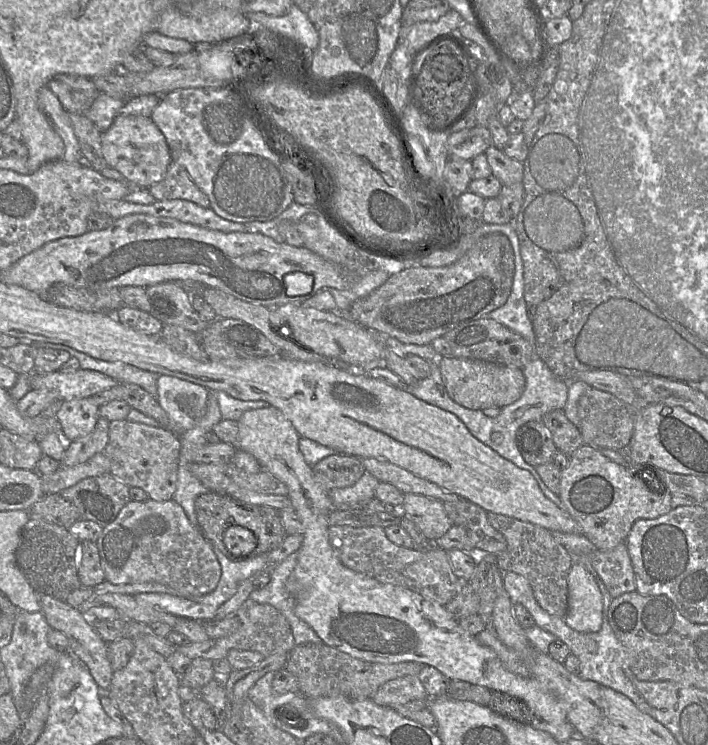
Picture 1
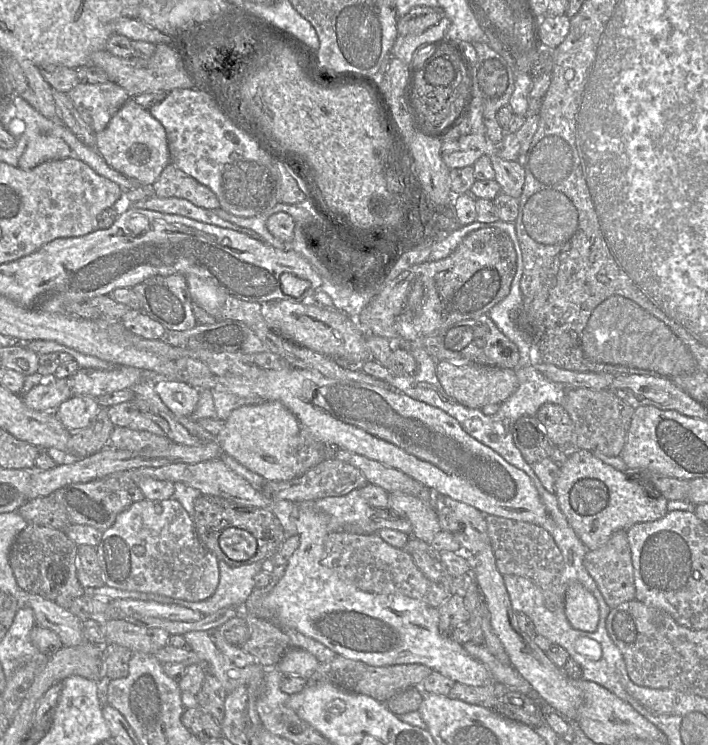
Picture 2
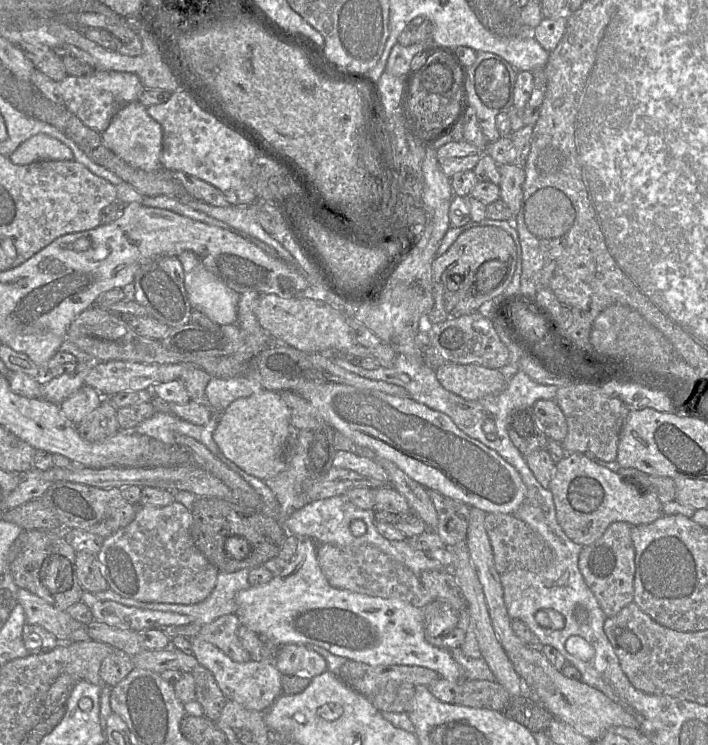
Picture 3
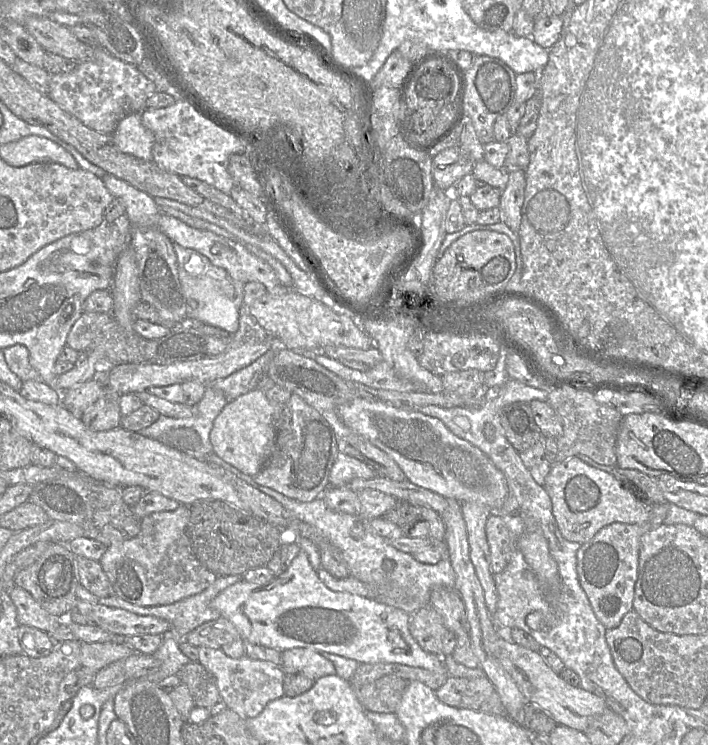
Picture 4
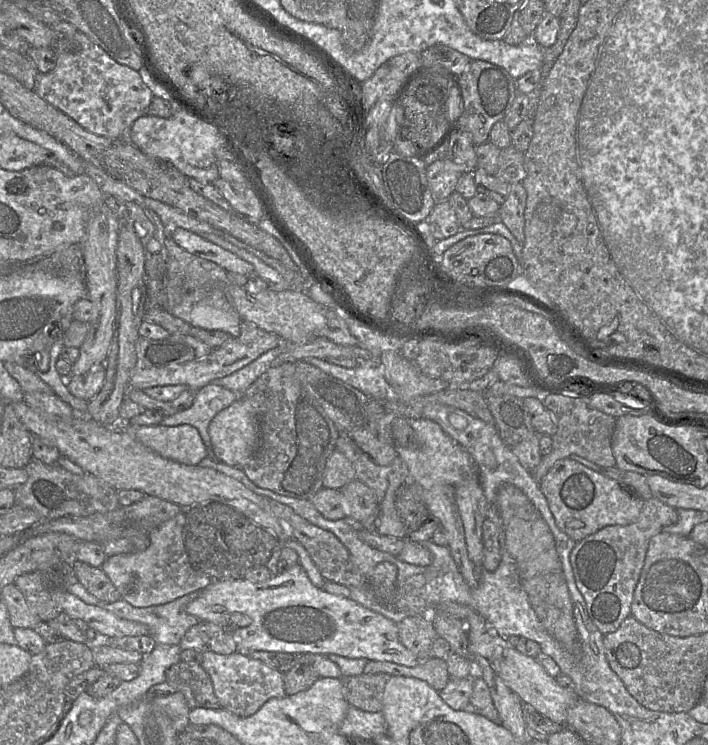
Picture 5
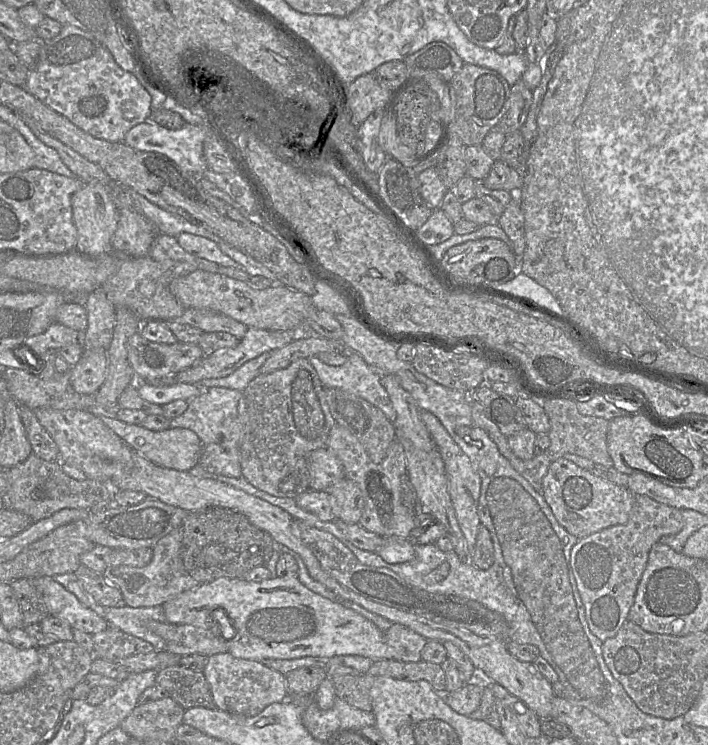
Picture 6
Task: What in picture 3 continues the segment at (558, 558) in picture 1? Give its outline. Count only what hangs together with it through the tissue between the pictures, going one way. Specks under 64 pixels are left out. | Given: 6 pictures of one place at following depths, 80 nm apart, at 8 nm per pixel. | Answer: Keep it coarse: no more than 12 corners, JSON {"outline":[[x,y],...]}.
{"outline":[[512,514],[484,524],[500,575],[539,572],[554,553]]}

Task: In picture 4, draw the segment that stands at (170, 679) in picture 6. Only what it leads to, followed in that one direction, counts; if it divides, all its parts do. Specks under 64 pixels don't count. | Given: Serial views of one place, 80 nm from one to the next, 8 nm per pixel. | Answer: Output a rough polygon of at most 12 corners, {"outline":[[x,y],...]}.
{"outline":[[200,663],[176,675],[195,706],[212,716],[227,709],[215,677]]}

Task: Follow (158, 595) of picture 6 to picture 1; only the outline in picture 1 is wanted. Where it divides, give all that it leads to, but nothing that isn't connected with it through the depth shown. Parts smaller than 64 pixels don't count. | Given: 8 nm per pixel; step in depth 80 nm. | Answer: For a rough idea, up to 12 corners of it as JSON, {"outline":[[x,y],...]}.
{"outline":[[172,499],[129,501],[96,544],[112,584],[199,596],[221,567]]}

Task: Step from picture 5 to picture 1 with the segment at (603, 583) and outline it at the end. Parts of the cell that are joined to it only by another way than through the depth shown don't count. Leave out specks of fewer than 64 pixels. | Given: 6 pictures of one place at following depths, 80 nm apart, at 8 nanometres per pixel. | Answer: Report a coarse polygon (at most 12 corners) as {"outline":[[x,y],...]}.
{"outline":[[626,542],[590,562],[612,598],[636,591]]}

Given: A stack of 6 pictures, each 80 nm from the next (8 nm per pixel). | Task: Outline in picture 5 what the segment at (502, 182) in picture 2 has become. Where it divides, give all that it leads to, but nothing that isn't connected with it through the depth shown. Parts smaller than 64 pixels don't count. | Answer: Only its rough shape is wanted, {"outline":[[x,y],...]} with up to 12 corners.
{"outline":[[522,183],[510,184],[498,211],[518,242],[524,243],[527,192]]}

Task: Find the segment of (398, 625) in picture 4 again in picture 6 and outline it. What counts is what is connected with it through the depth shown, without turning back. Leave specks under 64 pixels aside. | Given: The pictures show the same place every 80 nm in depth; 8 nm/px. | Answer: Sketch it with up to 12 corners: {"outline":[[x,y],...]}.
{"outline":[[298,573],[218,578],[161,606],[236,658],[392,659],[382,630]]}

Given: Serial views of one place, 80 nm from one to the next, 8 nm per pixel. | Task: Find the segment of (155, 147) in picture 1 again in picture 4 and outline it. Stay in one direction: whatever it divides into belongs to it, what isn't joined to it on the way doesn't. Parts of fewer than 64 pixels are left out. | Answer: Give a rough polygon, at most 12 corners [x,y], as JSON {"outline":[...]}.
{"outline":[[132,113],[111,137],[117,148],[152,161],[153,133]]}

